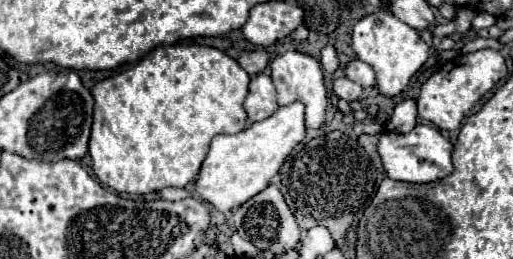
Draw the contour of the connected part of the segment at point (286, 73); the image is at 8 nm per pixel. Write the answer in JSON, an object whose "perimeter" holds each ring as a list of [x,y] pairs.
{"perimeter":[[[286,52],[282,56],[278,56],[276,60],[270,62],[270,76],[272,82],[278,90],[278,104],[286,106],[292,104],[296,100],[300,100],[306,108],[306,128],[320,128],[324,124],[326,118],[326,104],[328,104],[328,96],[326,96],[326,84],[324,84],[324,76],[322,76],[322,68],[320,62],[308,54],[300,54],[300,52]]]}

